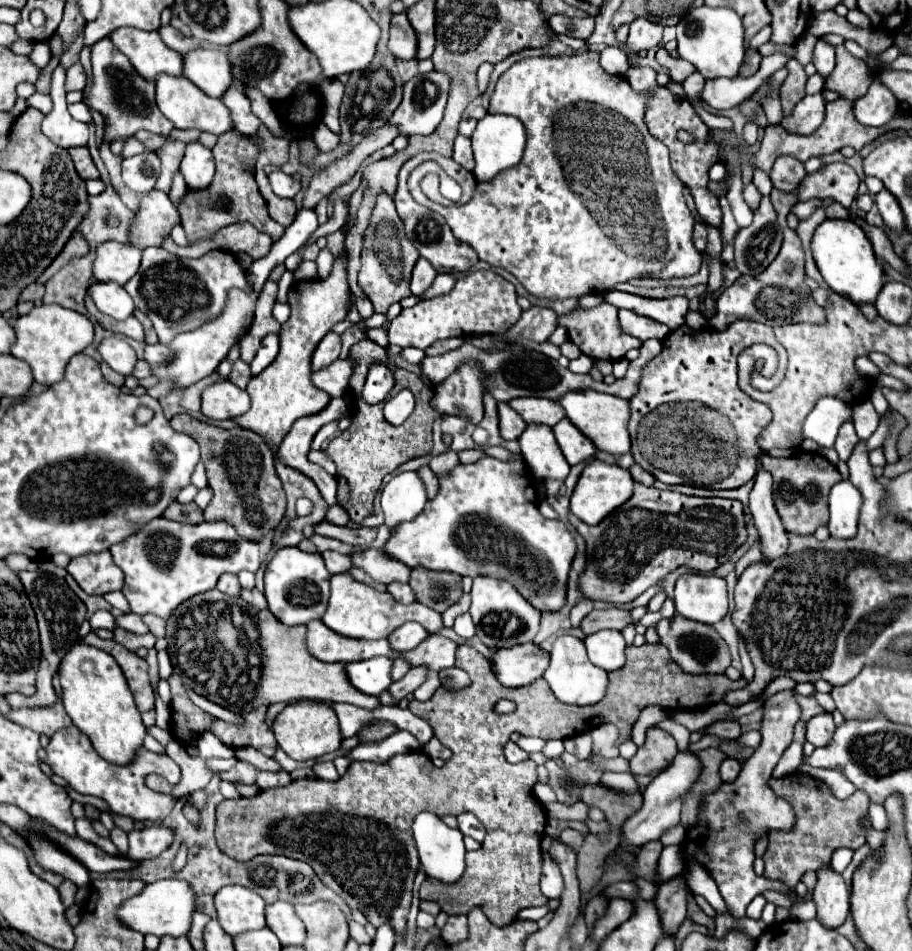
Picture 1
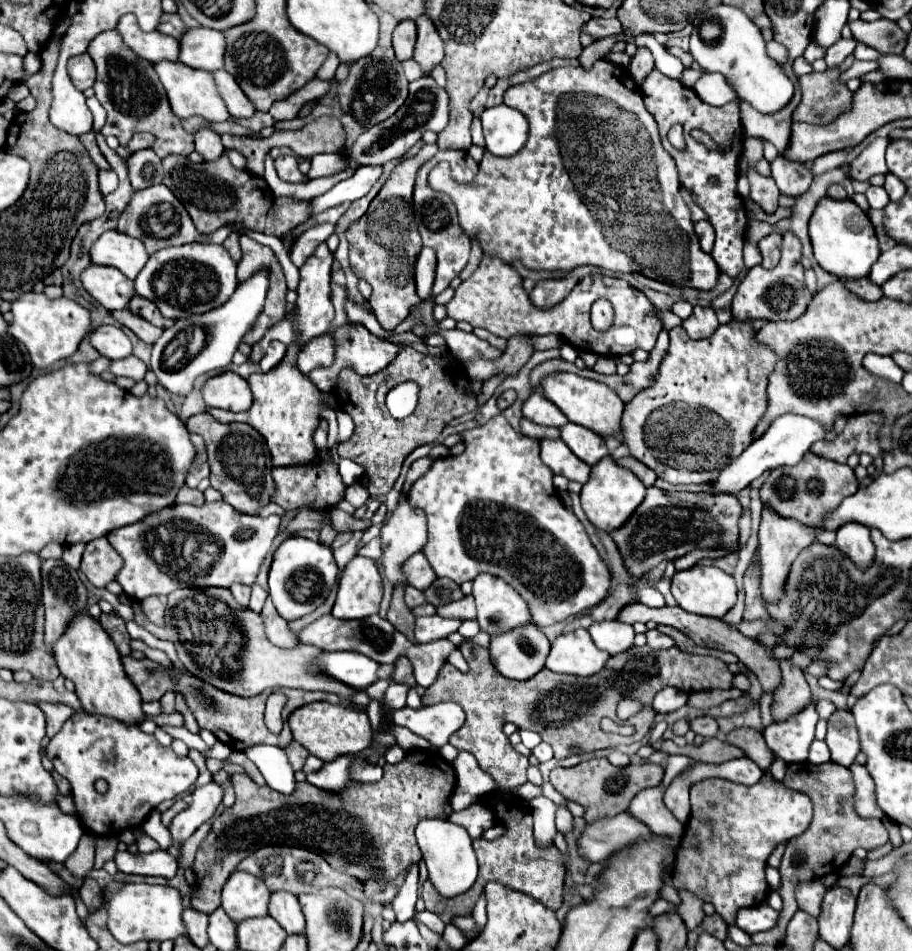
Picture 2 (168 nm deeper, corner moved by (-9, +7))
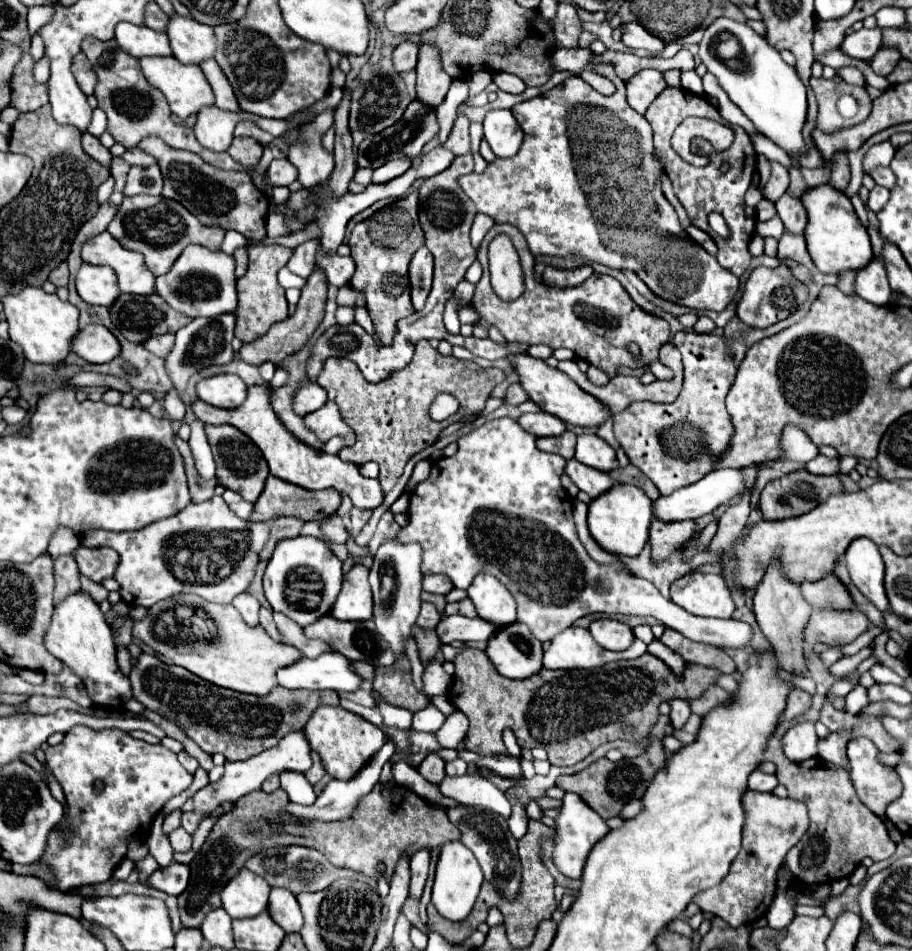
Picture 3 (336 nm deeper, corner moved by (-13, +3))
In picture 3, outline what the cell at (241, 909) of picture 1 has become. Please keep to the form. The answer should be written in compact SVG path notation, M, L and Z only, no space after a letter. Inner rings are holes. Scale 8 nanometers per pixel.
M243 867L239 875L235 875L221 891L223 909L229 913L231 919L257 917L267 909L269 891L271 887L263 877Z

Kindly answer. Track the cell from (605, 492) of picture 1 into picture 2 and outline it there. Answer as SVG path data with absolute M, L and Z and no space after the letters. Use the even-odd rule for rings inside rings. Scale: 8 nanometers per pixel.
M611 457L601 459L595 467L591 467L591 477L581 491L581 505L587 519L605 533L623 527L635 513L635 509L643 503L643 499L645 499L645 485L629 469L619 467Z

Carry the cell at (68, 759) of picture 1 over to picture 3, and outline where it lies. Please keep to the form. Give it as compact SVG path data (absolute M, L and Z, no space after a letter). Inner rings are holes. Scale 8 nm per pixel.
M83 725L73 727L65 733L65 739L49 747L45 755L51 773L63 787L73 829L73 841L69 843L63 843L63 839L51 831L43 855L43 861L55 867L55 885L59 891L107 881L111 871L125 857L127 845L131 841L145 843L155 815L169 799L183 793L193 783L193 775L167 747L133 739L121 729L95 731ZM97 779L105 783L101 793L93 791Z

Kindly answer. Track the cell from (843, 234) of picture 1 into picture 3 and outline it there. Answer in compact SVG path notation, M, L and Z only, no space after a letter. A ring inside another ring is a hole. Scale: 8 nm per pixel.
M819 185L803 193L803 205L809 215L805 227L807 249L821 273L841 275L845 271L861 271L873 259L873 247L867 229L861 225L849 197L841 191L835 191L831 185Z

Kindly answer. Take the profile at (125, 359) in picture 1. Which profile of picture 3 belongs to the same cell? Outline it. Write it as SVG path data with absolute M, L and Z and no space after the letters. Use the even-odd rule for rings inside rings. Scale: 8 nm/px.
M89 325L75 335L71 349L89 363L109 363L121 353L121 343L107 327Z

